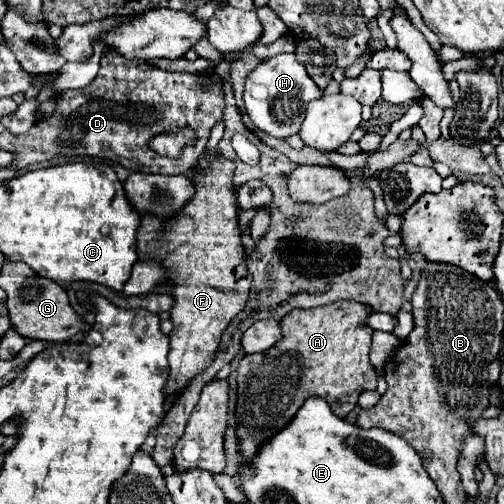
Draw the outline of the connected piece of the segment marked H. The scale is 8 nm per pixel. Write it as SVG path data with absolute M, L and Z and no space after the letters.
M278 54L272 58L264 58L246 78L244 88L244 104L246 114L250 116L252 124L274 136L274 138L288 138L298 134L300 124L304 120L306 104L320 98L322 92L316 82L308 76L304 64L296 58L296 54Z

